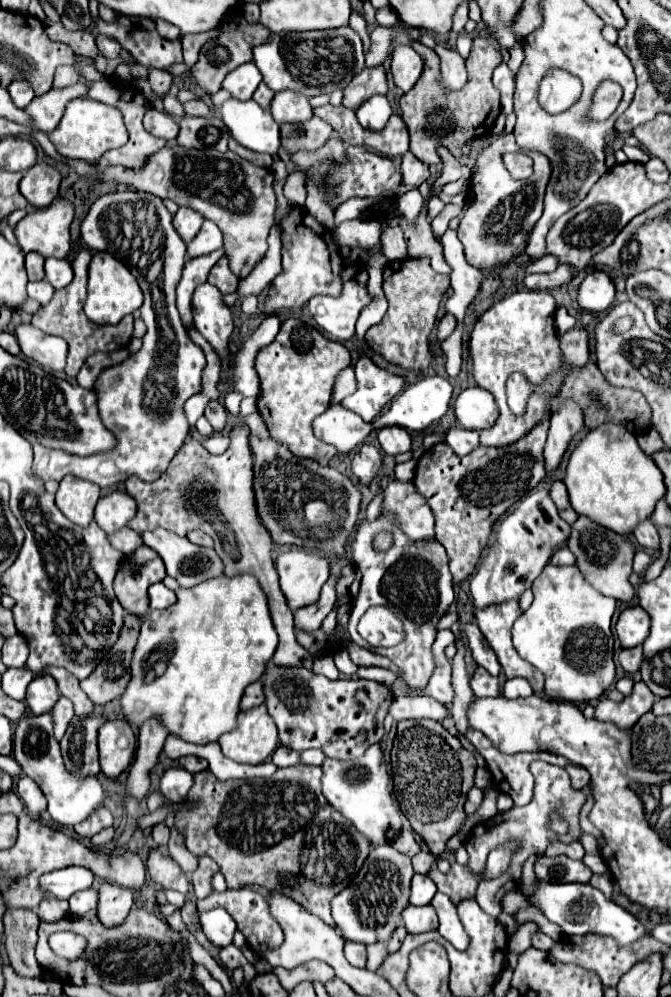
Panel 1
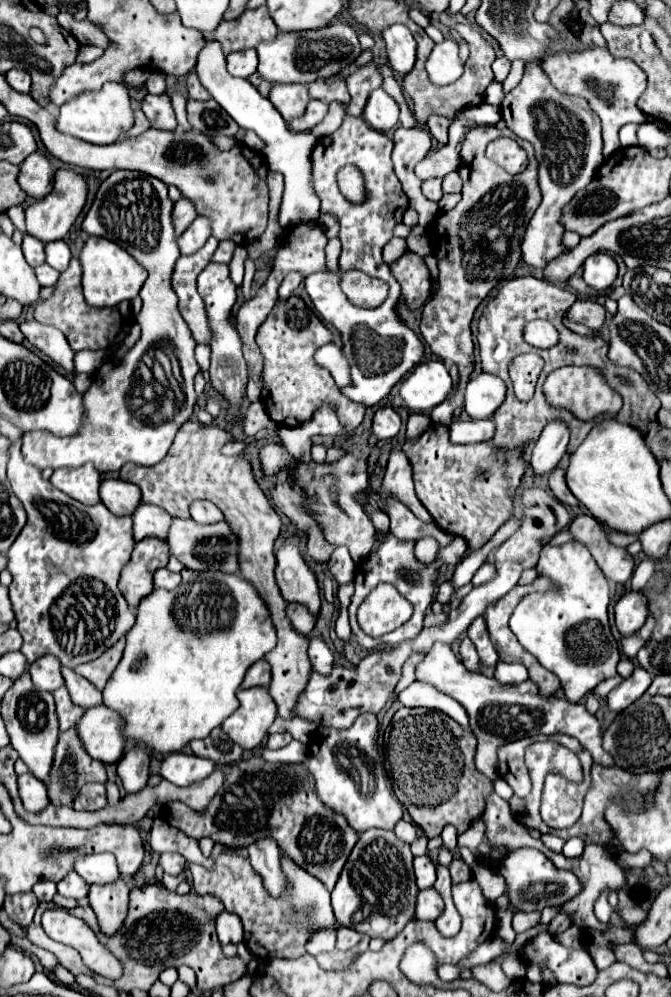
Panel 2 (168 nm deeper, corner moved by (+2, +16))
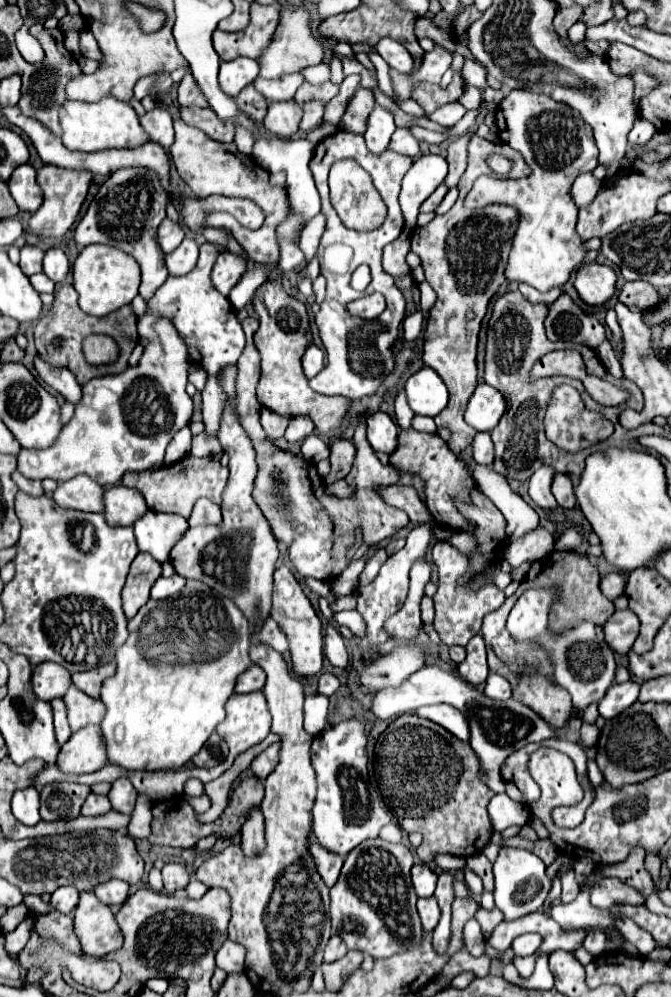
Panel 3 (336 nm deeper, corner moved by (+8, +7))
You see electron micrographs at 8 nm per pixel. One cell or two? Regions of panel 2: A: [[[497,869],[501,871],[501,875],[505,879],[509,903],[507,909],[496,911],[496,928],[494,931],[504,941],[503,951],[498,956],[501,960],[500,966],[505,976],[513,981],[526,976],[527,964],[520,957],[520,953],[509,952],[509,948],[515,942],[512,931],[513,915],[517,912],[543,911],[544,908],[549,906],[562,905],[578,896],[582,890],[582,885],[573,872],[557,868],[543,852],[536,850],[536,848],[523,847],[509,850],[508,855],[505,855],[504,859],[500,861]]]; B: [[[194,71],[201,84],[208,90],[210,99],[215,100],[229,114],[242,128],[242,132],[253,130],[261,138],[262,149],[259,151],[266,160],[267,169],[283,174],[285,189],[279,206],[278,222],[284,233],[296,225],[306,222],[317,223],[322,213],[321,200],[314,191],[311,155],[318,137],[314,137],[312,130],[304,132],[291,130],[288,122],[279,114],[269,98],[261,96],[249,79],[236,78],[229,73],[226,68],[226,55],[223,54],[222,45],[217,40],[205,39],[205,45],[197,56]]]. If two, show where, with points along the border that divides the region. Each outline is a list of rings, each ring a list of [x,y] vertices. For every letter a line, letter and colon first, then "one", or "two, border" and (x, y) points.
A: one
B: one

